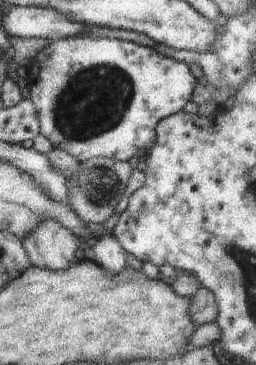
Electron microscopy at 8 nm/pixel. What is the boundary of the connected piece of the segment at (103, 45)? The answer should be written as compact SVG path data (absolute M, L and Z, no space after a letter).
M76 35L52 40L31 58L27 68L24 91L38 112L40 137L50 140L54 149L65 150L80 162L94 157L128 161L132 156L138 157L139 150L150 150L158 122L182 111L198 84L184 61L161 55L151 47L112 38L80 38Z

